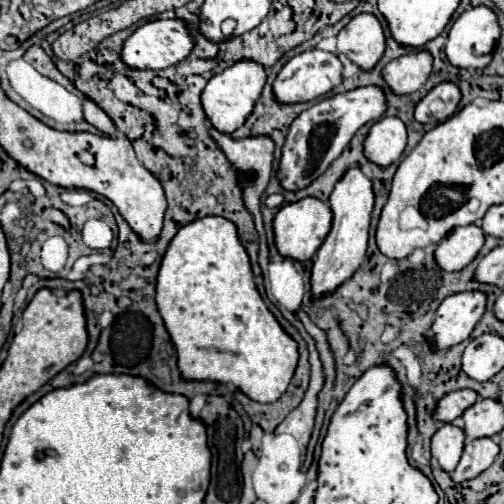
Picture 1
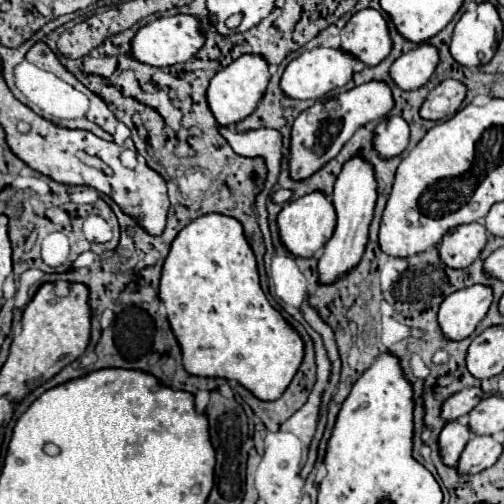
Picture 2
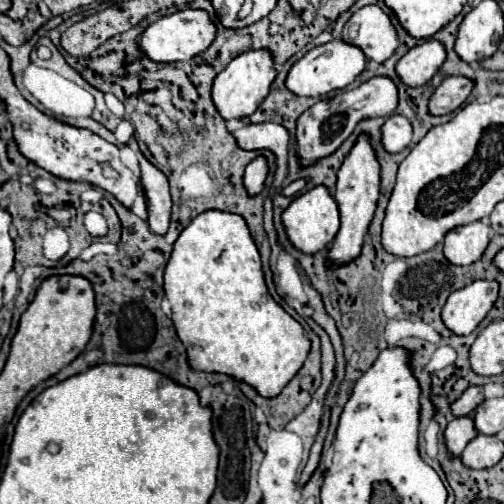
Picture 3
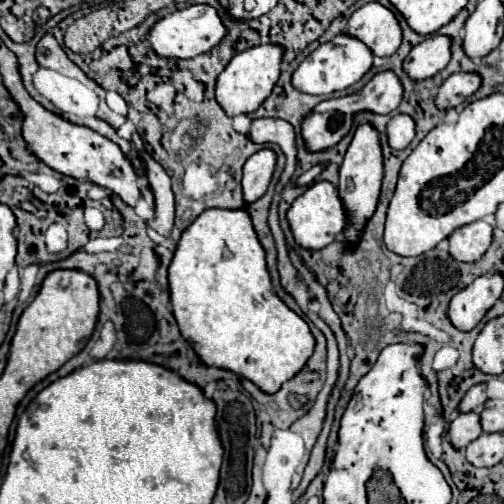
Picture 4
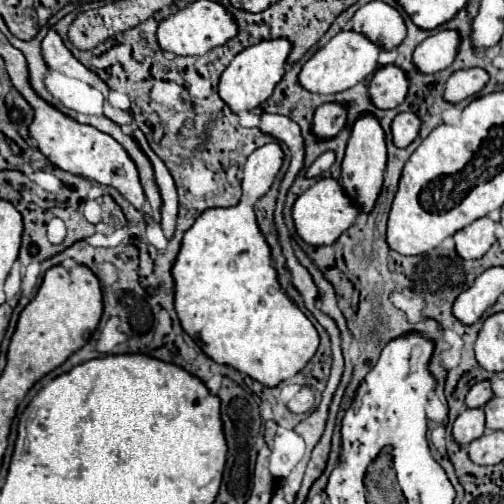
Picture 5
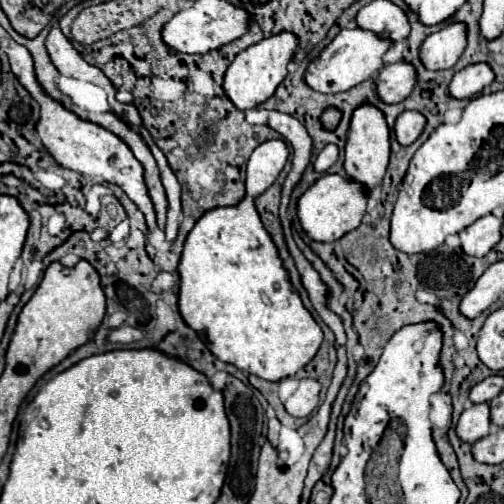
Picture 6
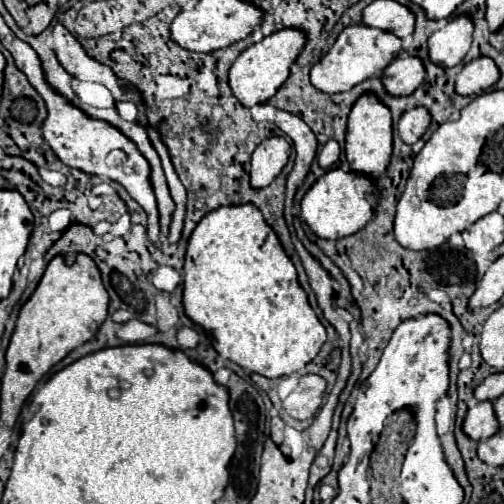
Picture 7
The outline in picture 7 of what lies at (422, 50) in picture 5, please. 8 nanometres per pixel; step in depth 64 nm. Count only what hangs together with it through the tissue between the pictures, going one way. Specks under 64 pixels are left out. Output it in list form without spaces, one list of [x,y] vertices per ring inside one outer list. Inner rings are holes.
[[[454,16],[446,22],[444,28],[428,36],[430,60],[438,66],[458,66],[472,44],[474,24],[466,16]]]

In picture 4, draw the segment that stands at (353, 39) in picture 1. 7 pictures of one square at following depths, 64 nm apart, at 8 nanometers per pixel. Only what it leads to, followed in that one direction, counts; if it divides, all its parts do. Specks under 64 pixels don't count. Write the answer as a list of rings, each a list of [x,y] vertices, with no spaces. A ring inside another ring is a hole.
[[[370,2],[350,16],[348,34],[368,44],[376,56],[394,54],[402,42],[402,28],[396,14],[378,2]]]

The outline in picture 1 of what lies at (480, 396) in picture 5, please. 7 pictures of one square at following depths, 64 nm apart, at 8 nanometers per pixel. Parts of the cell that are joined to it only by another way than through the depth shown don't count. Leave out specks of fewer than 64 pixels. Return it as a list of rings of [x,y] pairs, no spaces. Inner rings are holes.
[[[474,390],[448,392],[448,396],[444,396],[436,406],[434,416],[438,422],[452,422],[454,418],[462,416],[464,410],[468,410],[476,400],[478,400],[478,394]]]

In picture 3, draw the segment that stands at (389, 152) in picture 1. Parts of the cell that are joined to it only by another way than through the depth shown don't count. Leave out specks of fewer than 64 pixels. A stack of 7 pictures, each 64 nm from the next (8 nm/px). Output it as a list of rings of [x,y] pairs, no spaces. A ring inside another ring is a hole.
[[[392,114],[382,126],[382,142],[388,152],[402,152],[412,140],[412,124],[406,116]]]

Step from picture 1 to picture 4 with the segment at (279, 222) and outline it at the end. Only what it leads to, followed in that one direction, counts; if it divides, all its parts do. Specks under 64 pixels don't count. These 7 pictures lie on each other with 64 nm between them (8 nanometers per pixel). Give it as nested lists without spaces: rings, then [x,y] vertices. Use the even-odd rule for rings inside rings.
[[[320,180],[308,186],[308,190],[294,200],[294,204],[288,210],[288,222],[292,228],[292,234],[296,242],[308,250],[320,250],[336,240],[340,232],[346,230],[348,224],[348,212],[344,208],[344,202],[338,196],[338,190],[332,182]]]

